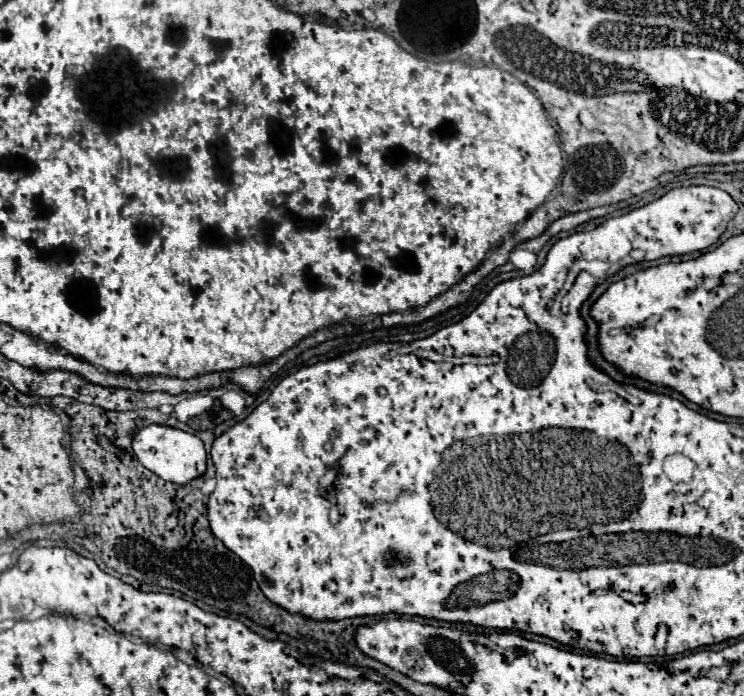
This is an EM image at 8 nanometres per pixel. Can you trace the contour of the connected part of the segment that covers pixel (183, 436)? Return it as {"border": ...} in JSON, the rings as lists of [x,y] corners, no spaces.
{"border":[[[147,425],[143,427],[135,439],[133,439],[133,451],[137,459],[153,473],[157,473],[161,479],[185,485],[205,473],[205,461],[207,461],[207,451],[203,447],[203,441],[187,431],[173,429],[167,425]]]}

